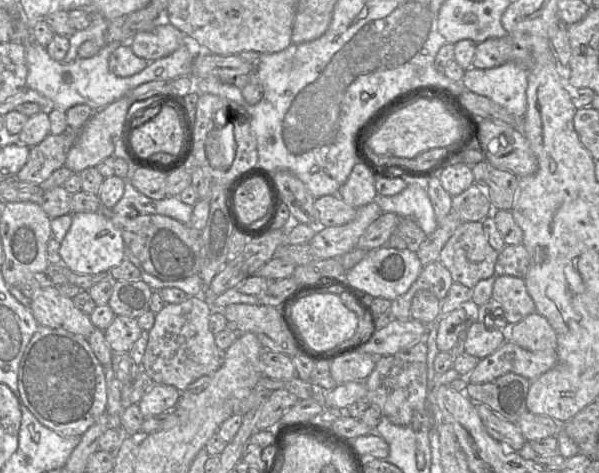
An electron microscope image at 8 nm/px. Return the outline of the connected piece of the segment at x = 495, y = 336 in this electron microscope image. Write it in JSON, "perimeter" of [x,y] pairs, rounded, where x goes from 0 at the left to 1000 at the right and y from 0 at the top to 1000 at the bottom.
{"perimeter":[[[791,679],[780,702],[776,744],[800,759],[810,757],[848,719],[846,702],[836,696],[813,696],[805,683]]]}

